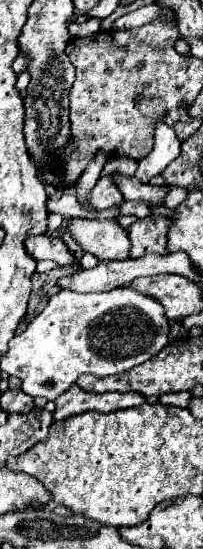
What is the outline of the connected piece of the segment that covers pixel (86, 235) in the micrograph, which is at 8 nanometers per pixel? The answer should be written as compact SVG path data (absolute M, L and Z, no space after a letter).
M72 218L68 230L84 252L90 252L100 260L128 258L128 232L120 226L118 220Z

